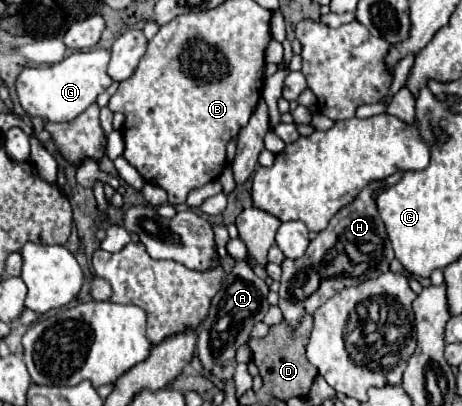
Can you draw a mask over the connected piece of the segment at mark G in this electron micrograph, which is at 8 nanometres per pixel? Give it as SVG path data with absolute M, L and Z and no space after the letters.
M90 49L90 51L76 51L70 53L66 59L54 65L44 67L28 67L20 73L16 81L18 99L28 115L42 117L54 123L72 121L84 109L88 109L96 97L112 85L112 77L108 75L108 49Z

